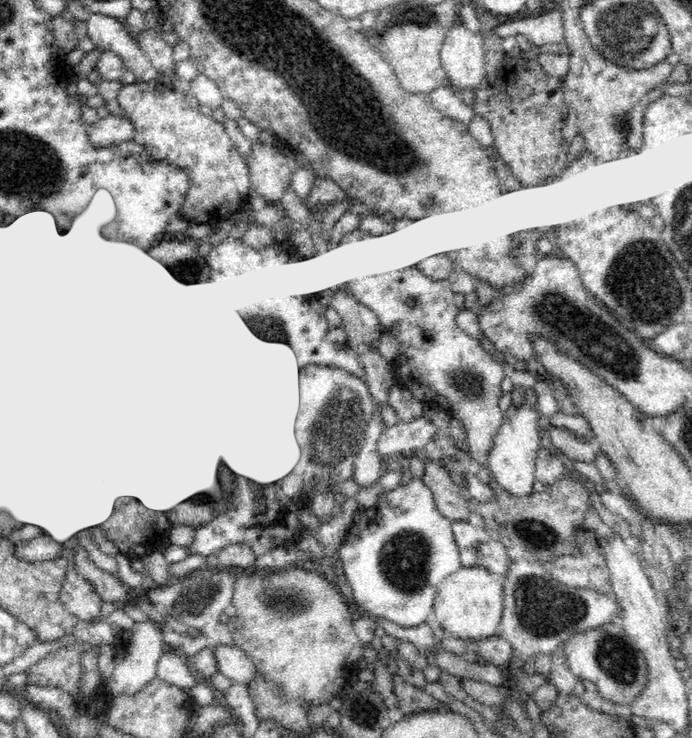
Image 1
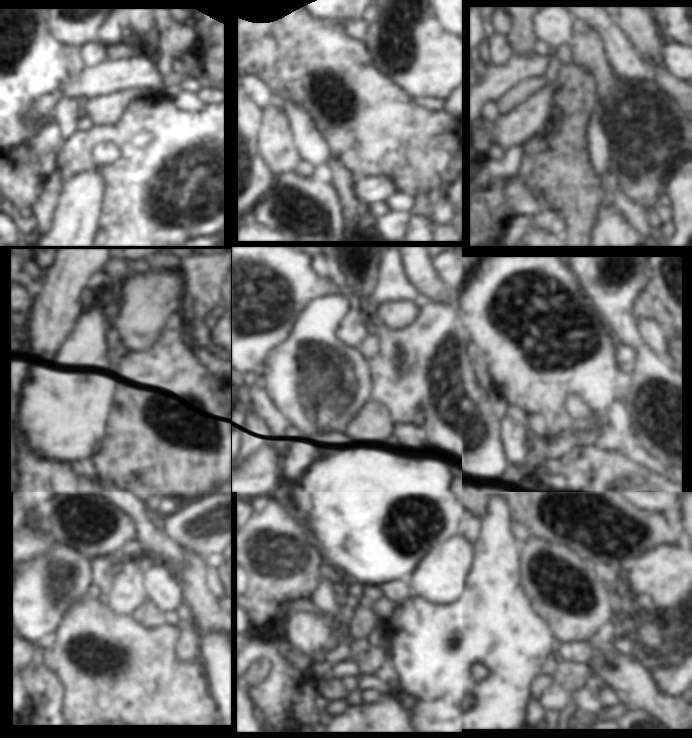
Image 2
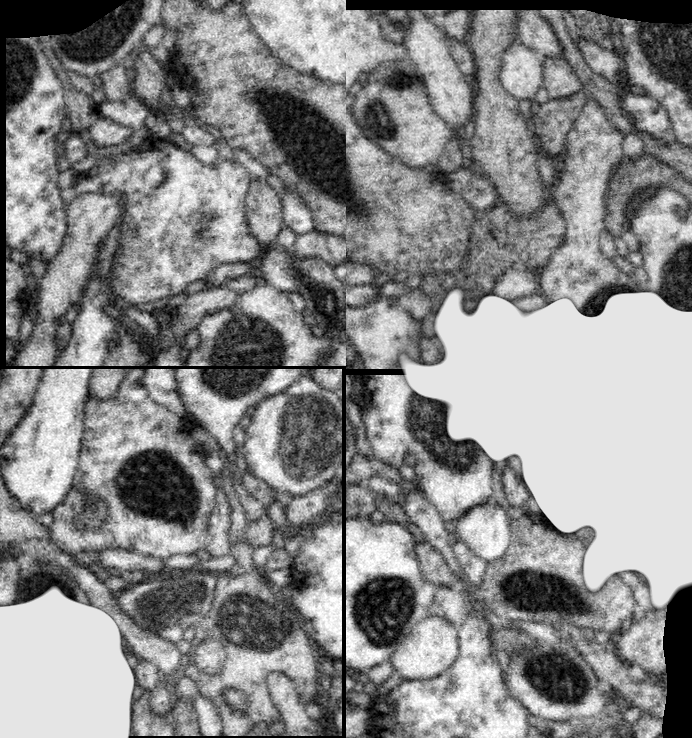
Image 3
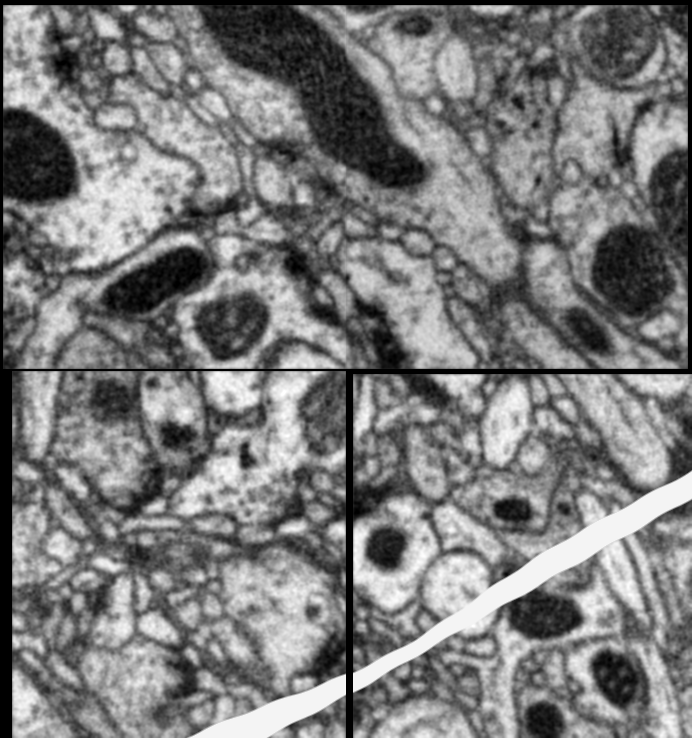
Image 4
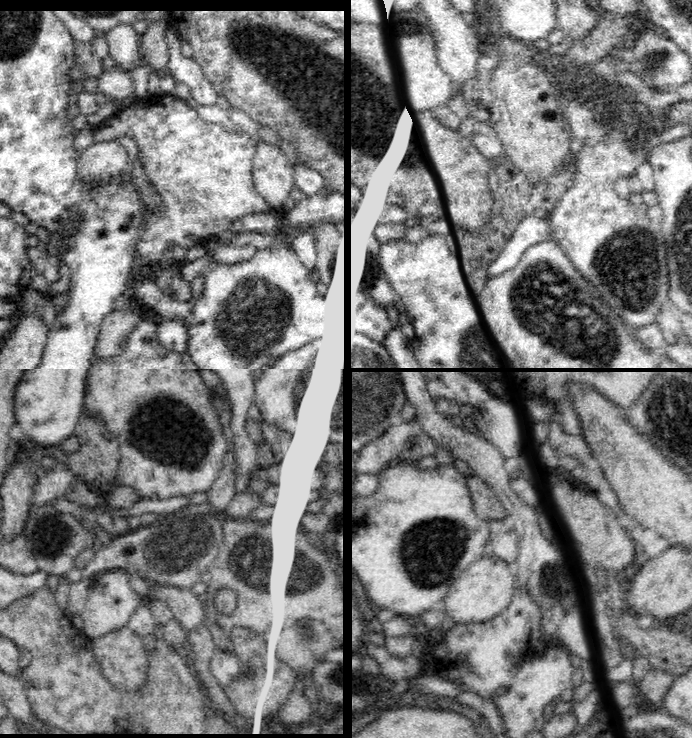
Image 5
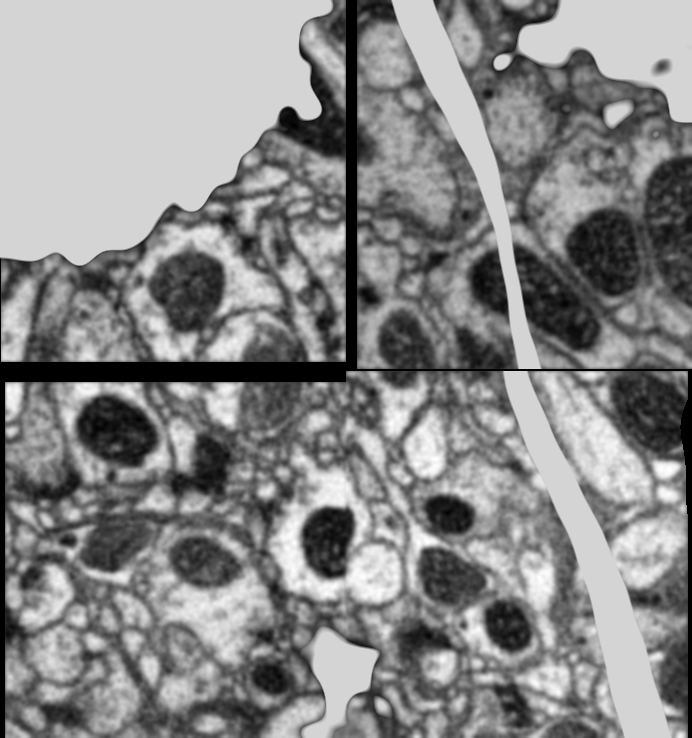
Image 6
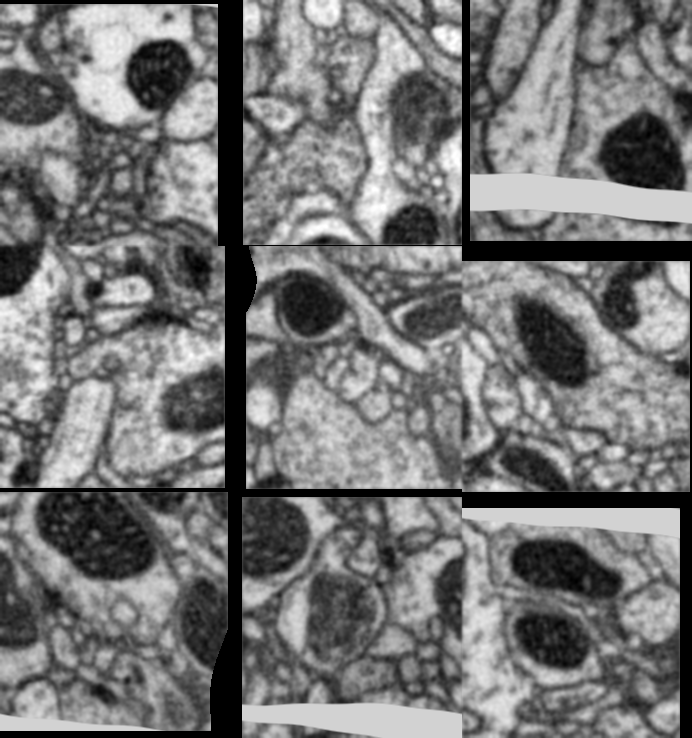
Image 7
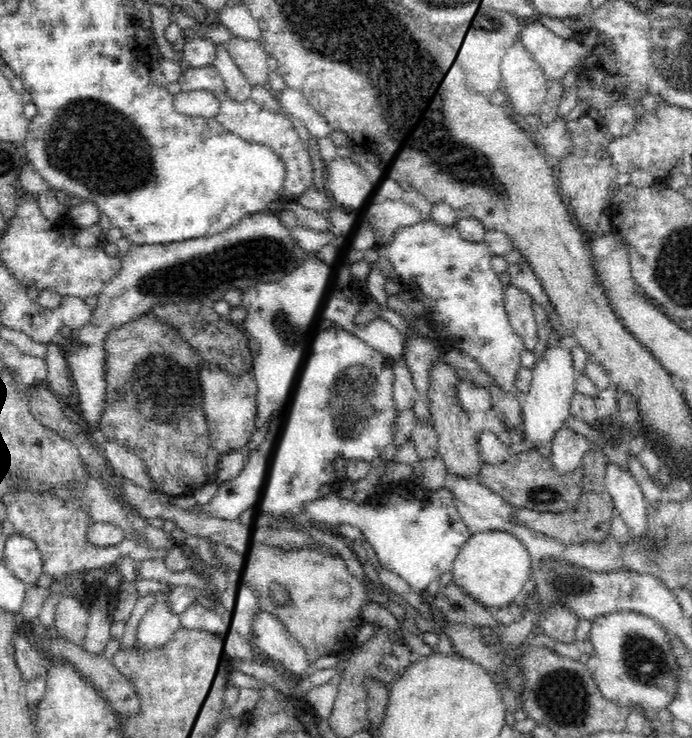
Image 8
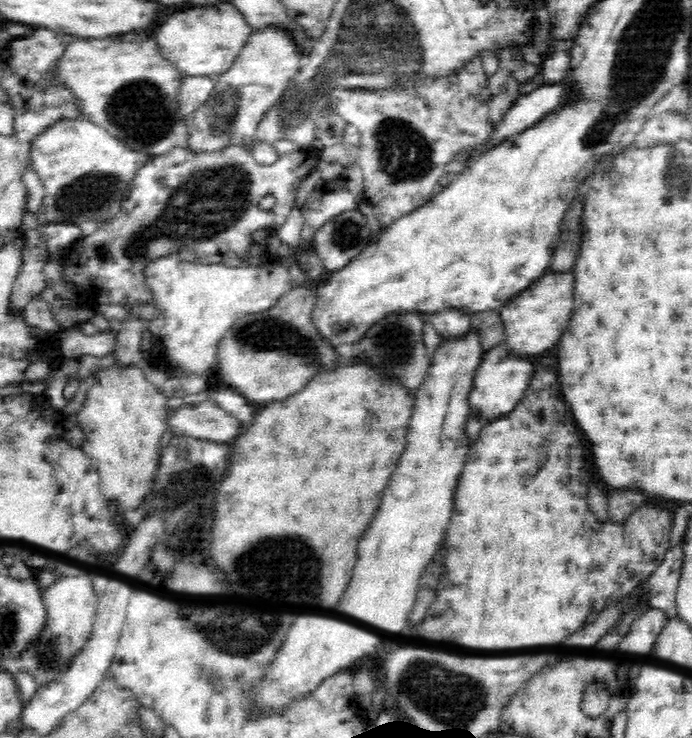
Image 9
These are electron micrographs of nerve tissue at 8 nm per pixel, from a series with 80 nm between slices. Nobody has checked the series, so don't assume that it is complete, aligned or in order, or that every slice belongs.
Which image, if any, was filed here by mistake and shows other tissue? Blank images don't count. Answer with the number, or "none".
9

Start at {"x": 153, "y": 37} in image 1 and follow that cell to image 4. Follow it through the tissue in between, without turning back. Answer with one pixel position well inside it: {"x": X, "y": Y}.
{"x": 170, "y": 61}

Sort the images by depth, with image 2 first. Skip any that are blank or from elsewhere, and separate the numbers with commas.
2, 7, 3, 5, 6, 1, 4, 8

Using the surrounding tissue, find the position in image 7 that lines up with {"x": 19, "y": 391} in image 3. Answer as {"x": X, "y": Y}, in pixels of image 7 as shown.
{"x": 507, "y": 70}

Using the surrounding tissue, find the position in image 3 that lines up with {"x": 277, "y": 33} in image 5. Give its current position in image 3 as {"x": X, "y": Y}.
{"x": 271, "y": 82}

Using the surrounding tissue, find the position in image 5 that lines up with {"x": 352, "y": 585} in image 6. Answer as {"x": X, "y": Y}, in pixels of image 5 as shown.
{"x": 459, "y": 605}

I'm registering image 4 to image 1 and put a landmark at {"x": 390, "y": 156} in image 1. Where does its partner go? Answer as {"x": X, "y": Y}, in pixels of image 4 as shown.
{"x": 384, "y": 160}

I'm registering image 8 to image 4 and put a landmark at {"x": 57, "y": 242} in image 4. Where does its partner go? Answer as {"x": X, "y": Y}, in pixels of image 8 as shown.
{"x": 122, "y": 219}

